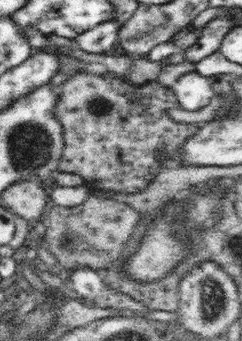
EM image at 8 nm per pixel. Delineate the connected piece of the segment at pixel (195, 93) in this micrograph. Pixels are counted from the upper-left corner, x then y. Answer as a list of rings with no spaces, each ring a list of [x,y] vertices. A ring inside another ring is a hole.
[[[196,72],[182,75],[173,85],[179,107],[186,111],[202,109],[210,103],[215,95],[209,77],[203,77]]]

